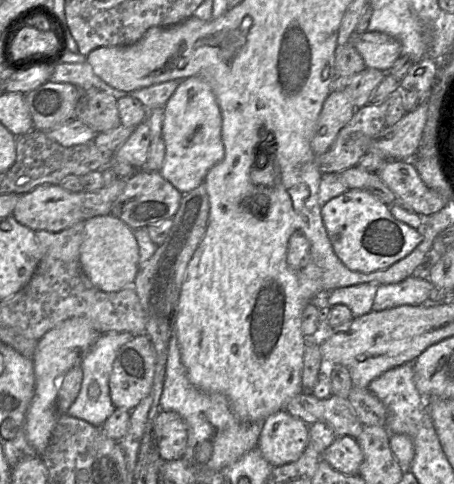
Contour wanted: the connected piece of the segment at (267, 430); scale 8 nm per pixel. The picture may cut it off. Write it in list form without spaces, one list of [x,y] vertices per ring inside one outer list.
[[[281,410],[264,420],[258,449],[273,467],[279,467],[297,461],[309,442],[310,426]]]

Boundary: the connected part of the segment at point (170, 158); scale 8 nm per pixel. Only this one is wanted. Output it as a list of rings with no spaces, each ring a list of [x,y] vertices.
[[[191,76],[181,81],[164,107],[162,134],[165,158],[159,173],[186,194],[202,184],[209,170],[224,158],[221,110],[203,78]]]

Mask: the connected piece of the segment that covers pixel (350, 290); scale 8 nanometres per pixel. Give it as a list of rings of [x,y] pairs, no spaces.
[[[362,283],[337,288],[325,296],[325,304],[331,307],[338,304],[346,305],[354,317],[365,315],[372,311],[379,285],[383,284]]]

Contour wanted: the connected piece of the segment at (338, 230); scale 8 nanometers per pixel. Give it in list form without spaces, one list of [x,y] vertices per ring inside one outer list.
[[[348,189],[326,202],[321,217],[335,255],[352,271],[386,269],[408,256],[422,241],[417,229],[397,220],[387,204],[358,189]]]

